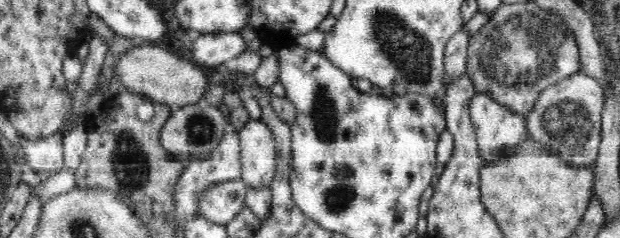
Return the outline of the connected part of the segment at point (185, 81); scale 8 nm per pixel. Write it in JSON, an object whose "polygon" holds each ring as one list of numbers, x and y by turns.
{"polygon":[[139,42,120,58,120,78,122,84,138,92,138,97,146,96,151,101,169,105,173,110,186,105,203,103,208,78,200,66,190,63,180,56,174,55,158,46,150,43]]}

